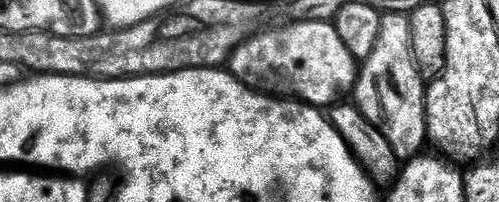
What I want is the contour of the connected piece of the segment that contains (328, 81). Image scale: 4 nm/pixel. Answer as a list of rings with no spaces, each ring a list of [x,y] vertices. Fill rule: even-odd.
[[[329,21],[289,22],[267,33],[255,32],[229,59],[229,72],[235,79],[259,93],[279,99],[297,99],[315,107],[330,107],[354,85],[354,57],[344,47],[340,35]]]

